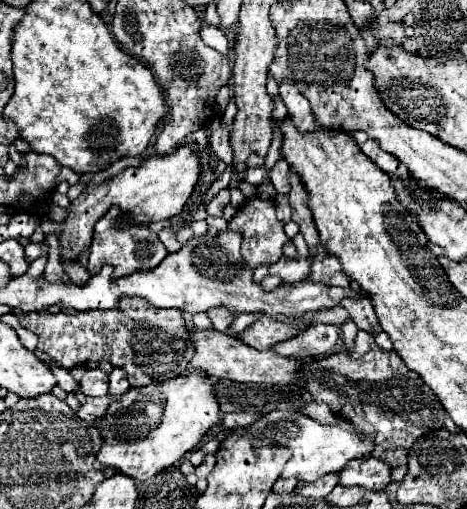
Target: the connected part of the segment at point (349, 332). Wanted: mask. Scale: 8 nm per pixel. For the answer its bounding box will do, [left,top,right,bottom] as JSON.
[341,321,359,351]

